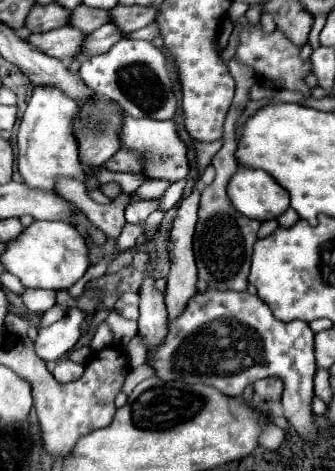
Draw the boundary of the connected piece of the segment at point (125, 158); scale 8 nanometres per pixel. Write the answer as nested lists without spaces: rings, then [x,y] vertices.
[[[124,149],[112,155],[112,159],[104,163],[104,167],[110,171],[120,171],[120,173],[128,173],[128,171],[140,173],[140,161],[136,161],[136,153],[124,153]]]

